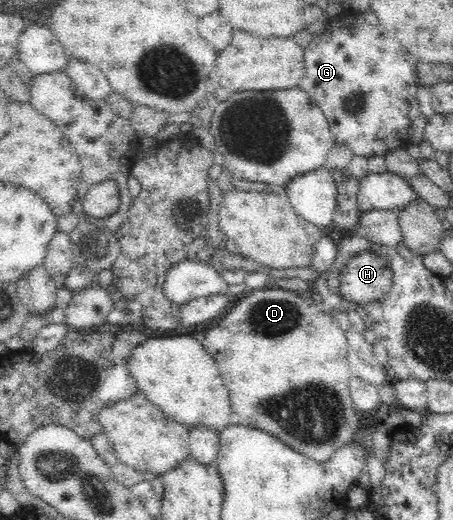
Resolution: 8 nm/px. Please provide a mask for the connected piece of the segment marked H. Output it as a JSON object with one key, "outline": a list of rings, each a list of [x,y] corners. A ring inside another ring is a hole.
{"outline":[[[366,250],[348,258],[335,280],[346,301],[370,303],[384,299],[390,291],[392,268],[380,254]]]}

